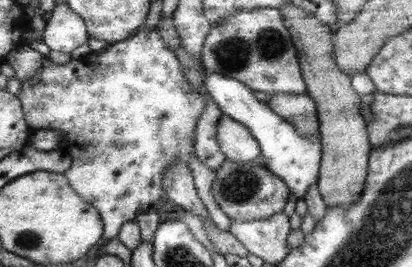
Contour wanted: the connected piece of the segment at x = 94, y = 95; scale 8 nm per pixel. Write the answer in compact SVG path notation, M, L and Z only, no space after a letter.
M158 27L147 28L147 31L140 31L136 35L136 40L129 39L110 45L104 50L93 52L84 58L74 60L70 64L58 64L50 58L50 54L46 54L46 62L41 73L35 77L28 77L23 80L23 87L19 97L22 99L25 106L26 118L29 120L30 127L35 130L51 129L60 130L65 135L65 141L61 144L62 151L66 151L70 156L73 156L73 165L65 174L73 187L83 195L94 206L101 210L102 216L105 218L106 232L102 244L110 238L119 238L121 226L127 222L135 221L136 212L142 206L153 205L158 200L165 196L165 172L175 162L187 162L191 158L191 152L195 150L195 137L198 125L198 119L202 117L202 112L206 108L207 102L202 90L195 91L189 79L186 78L184 68L181 66L181 60L177 58L174 51L170 50L165 44L165 40L161 37Z

